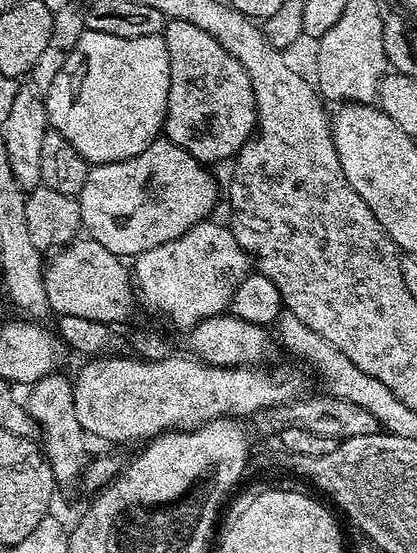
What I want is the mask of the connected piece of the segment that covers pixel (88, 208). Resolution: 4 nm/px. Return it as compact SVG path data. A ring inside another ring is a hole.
M165 137L155 139L144 153L131 159L91 166L82 194L77 196L85 234L119 257L137 257L156 245L176 241L176 237L203 222L218 199L218 187L206 171L209 170L196 157Z

